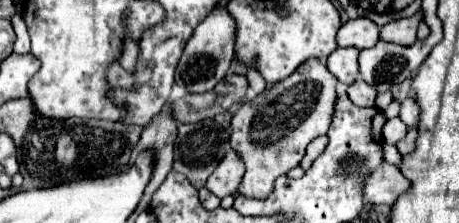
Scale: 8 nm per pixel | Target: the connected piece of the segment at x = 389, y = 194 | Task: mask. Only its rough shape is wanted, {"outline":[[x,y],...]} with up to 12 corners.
{"outline":[[381,163],[363,179],[363,199],[393,205],[409,181]]}

